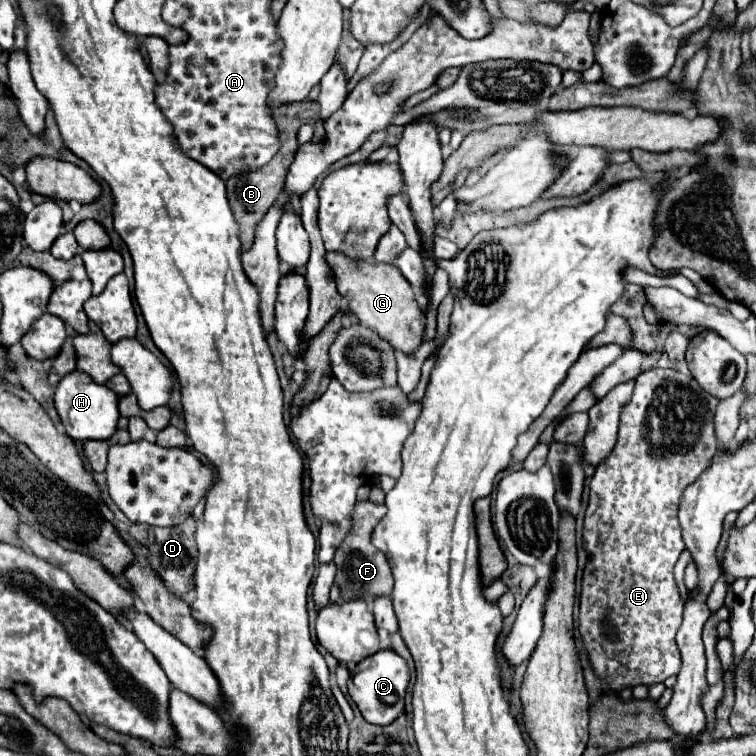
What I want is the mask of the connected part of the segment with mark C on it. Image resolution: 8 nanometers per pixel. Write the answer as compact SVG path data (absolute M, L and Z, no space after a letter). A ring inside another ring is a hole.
M380 650L378 654L362 660L352 670L352 678L348 682L348 692L356 706L360 708L362 716L370 724L386 726L394 722L404 712L404 696L410 682L410 672L406 660L400 658L394 650Z

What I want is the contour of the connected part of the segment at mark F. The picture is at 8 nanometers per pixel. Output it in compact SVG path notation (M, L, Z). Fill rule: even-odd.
M356 502L354 526L334 556L334 562L338 566L336 584L342 590L342 600L352 600L352 598L372 600L376 596L386 596L392 592L394 578L390 572L390 564L386 556L378 548L374 548L374 544L370 542L372 530L376 528L376 524L382 520L384 514L386 514L386 506L378 506L372 502Z

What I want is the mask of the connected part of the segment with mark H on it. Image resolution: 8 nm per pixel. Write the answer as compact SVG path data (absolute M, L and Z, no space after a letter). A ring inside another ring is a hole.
M74 370L60 380L54 396L54 404L60 414L60 420L68 436L74 440L108 440L116 432L116 424L120 418L118 400L120 396L114 396L110 388L96 384L86 372L80 370Z

